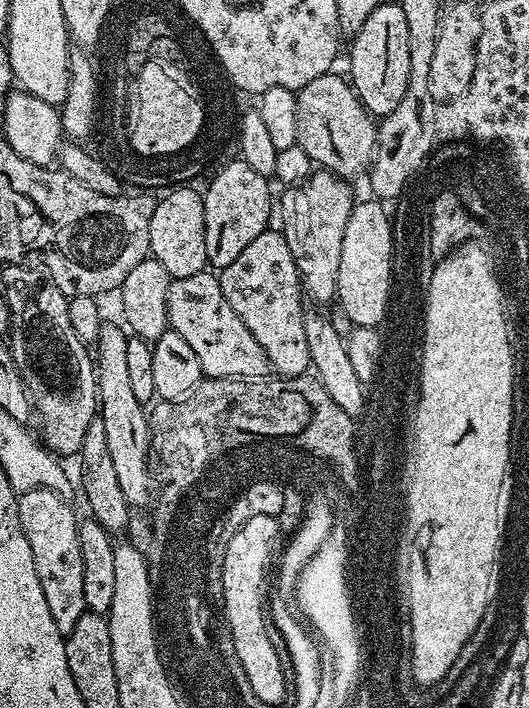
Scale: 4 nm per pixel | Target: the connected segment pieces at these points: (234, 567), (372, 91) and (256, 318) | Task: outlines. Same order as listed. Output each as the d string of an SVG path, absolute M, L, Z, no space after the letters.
M258 514L250 518L237 532L231 533L222 553L225 556L223 563L224 592L228 592L228 616L232 616L232 632L236 632L236 652L240 652L240 660L244 660L244 668L248 668L248 680L252 680L252 688L256 688L256 676L258 674L258 662L264 670L270 674L278 670L276 655L280 653L277 641L270 631L269 621L266 619L266 604L264 608L264 579L268 576L268 563L273 563L272 547L276 544L276 535L282 530L281 525L273 519L267 519L264 514Z
M382 2L362 22L362 26L356 31L356 35L351 37L352 49L348 52L348 68L352 71L350 83L356 92L356 97L364 103L364 108L373 117L379 118L390 114L402 102L402 94L406 94L406 82L410 82L410 41L408 29L406 27L406 14L402 14L402 6L398 2Z
M269 230L258 234L230 266L220 273L222 294L234 308L234 313L262 346L271 367L284 378L301 377L309 371L312 359L310 346L306 343L305 295L302 293L300 271L290 246L286 246L283 231Z

